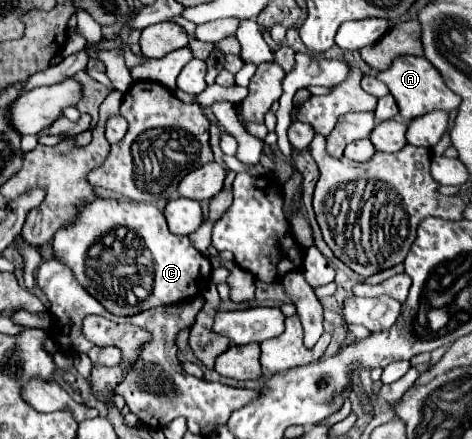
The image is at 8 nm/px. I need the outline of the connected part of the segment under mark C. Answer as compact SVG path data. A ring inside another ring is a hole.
M95 199L93 203L81 205L73 223L61 227L55 233L53 253L75 271L79 283L83 283L83 287L87 287L87 291L91 291L91 295L95 295L99 303L113 315L135 315L151 307L173 305L179 301L193 299L205 289L211 277L209 259L191 245L189 237L173 235L167 229L163 213L151 203L133 203L123 199Z

